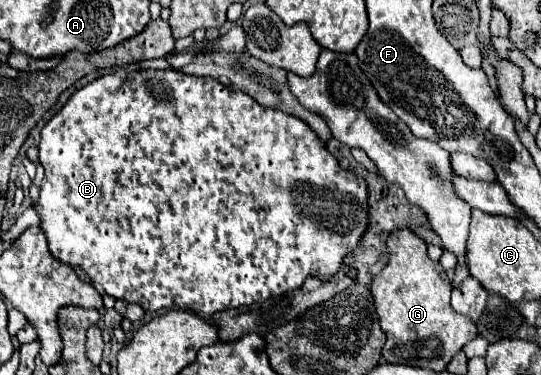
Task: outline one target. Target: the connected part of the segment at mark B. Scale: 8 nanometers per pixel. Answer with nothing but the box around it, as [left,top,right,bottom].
[32,70,368,316]

